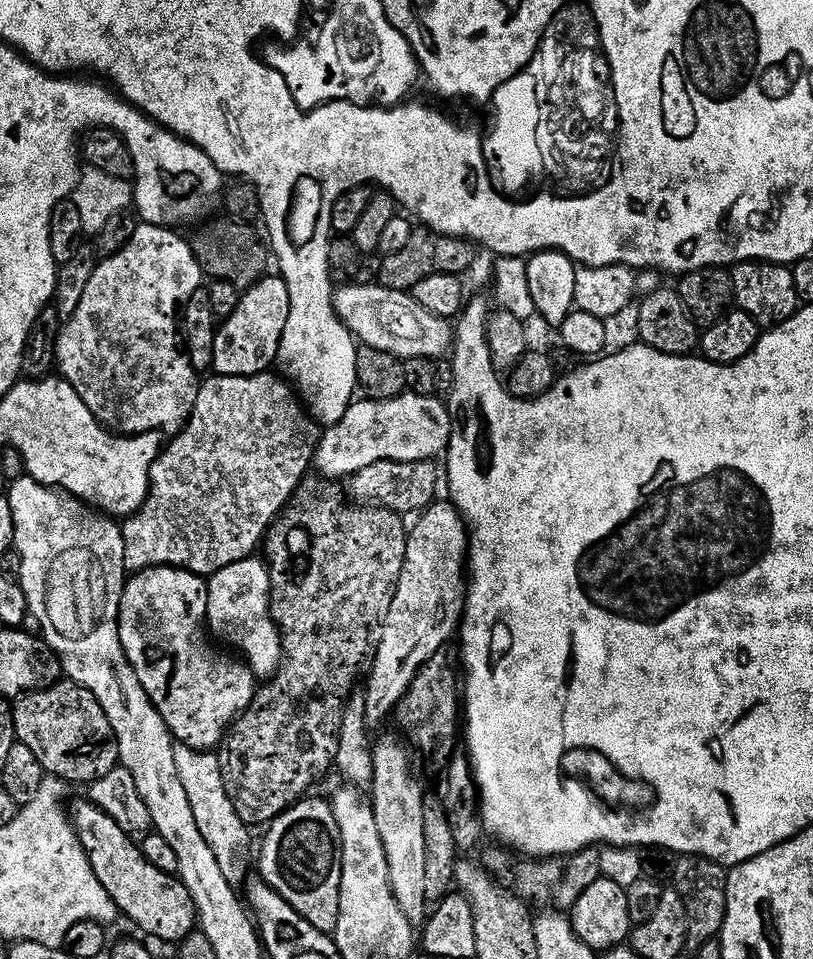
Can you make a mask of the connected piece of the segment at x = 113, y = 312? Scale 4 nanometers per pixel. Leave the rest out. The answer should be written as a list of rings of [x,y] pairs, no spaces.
[[[151,222],[141,223],[137,227],[134,238],[130,238],[130,242],[122,251],[101,259],[97,263],[90,282],[86,282],[86,290],[82,294],[82,302],[78,302],[78,310],[74,310],[74,314],[67,317],[66,323],[61,327],[59,336],[56,337],[55,363],[58,365],[59,375],[68,380],[70,386],[74,386],[78,398],[82,398],[82,402],[86,402],[90,414],[94,414],[94,418],[99,424],[122,436],[137,436],[143,432],[179,433],[182,426],[187,424],[189,418],[191,418],[194,402],[198,398],[198,390],[202,380],[196,371],[196,367],[188,361],[185,349],[178,346],[178,317],[181,315],[184,305],[205,283],[206,277],[194,258],[191,243],[185,237],[183,240],[180,236],[183,235],[171,228],[159,228],[158,225]]]

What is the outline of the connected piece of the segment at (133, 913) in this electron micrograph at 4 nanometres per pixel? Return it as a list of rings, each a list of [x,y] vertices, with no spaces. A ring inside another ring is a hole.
[[[84,800],[70,808],[72,827],[88,852],[88,861],[98,882],[102,882],[106,893],[116,903],[117,913],[124,915],[125,912],[146,935],[156,940],[179,942],[197,931],[196,903],[179,875],[154,867],[145,858],[143,847],[137,841],[135,844],[132,841],[135,839],[123,832],[114,818],[107,816],[97,804]]]

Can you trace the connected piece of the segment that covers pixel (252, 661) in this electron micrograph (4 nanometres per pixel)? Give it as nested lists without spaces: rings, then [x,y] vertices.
[[[260,558],[239,560],[215,572],[207,585],[207,627],[211,635],[237,648],[232,650],[243,657],[257,678],[275,676],[282,663],[282,645],[280,629],[272,620],[272,583],[267,563]]]

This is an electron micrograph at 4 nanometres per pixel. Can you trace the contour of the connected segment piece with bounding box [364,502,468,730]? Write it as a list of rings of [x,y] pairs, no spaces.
[[[433,502],[415,517],[416,525],[408,528],[406,542],[406,558],[402,566],[402,574],[398,580],[398,590],[391,602],[389,617],[383,627],[382,642],[375,654],[364,686],[366,700],[366,722],[370,730],[376,730],[384,719],[391,717],[396,705],[408,692],[409,685],[420,669],[434,656],[443,651],[445,644],[457,633],[463,617],[464,583],[468,567],[468,526],[463,516],[451,502]]]

